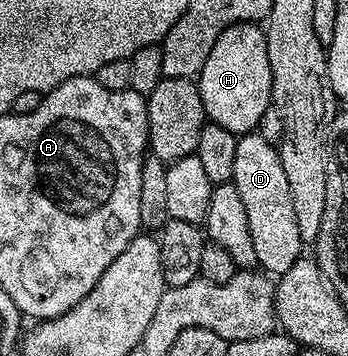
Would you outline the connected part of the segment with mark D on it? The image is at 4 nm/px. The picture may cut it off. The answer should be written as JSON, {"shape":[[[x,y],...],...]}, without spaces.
{"shape":[[[257,133],[241,136],[236,145],[236,162],[232,173],[236,190],[244,201],[244,210],[248,212],[248,229],[252,232],[252,242],[256,248],[258,267],[271,277],[281,277],[296,265],[296,261],[303,258],[304,244],[300,237],[300,228],[296,226],[296,212],[292,210],[292,193],[288,190],[288,176],[284,174],[284,165],[278,156],[278,148],[268,145],[264,137]]]}

